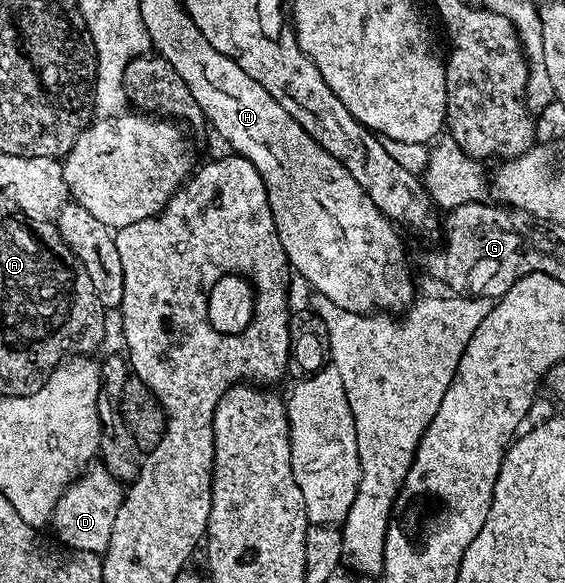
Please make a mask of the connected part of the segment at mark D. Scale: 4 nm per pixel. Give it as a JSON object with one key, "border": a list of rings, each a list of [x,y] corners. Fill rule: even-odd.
{"border":[[[103,466],[89,467],[68,485],[68,489],[54,506],[50,528],[56,531],[55,539],[65,549],[73,552],[107,552],[110,534],[114,530],[114,518],[118,518],[125,491],[125,485],[116,480],[114,474],[110,474]]]}

